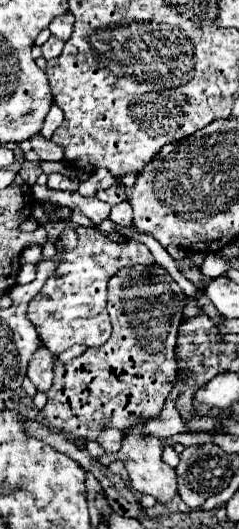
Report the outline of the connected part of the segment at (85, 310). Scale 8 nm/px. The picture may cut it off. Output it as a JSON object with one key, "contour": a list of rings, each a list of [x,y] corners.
{"contour":[[[77,226],[75,232],[79,238],[77,248],[59,254],[59,264],[55,272],[47,278],[47,282],[27,308],[27,318],[53,354],[61,354],[73,344],[103,346],[111,334],[109,314],[105,310],[105,292],[109,278],[125,266],[155,264],[153,254],[143,242],[119,234],[103,234],[97,228],[85,226]]]}

